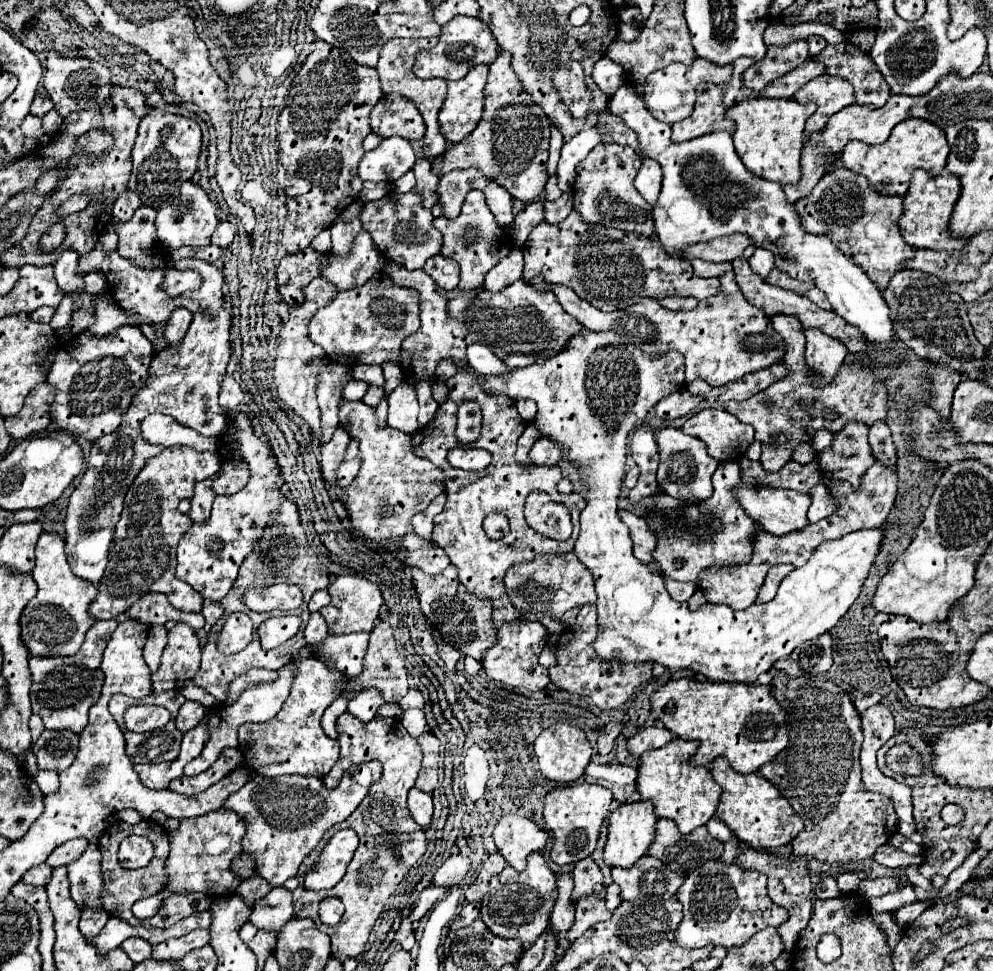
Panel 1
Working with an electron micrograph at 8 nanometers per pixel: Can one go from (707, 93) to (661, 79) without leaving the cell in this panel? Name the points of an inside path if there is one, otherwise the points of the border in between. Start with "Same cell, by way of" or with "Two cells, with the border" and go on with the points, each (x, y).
Two cells, with the border (671, 126), (675, 122), (688, 118), (693, 113), (697, 99), (696, 87), (700, 83), (729, 83), (733, 75), (734, 63)

